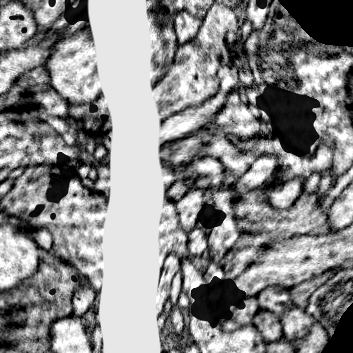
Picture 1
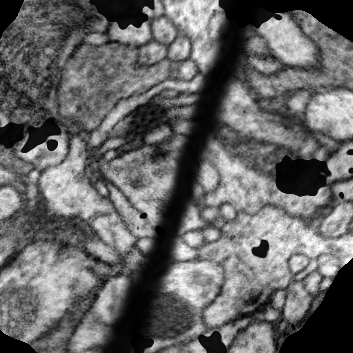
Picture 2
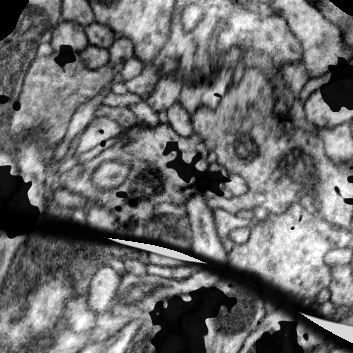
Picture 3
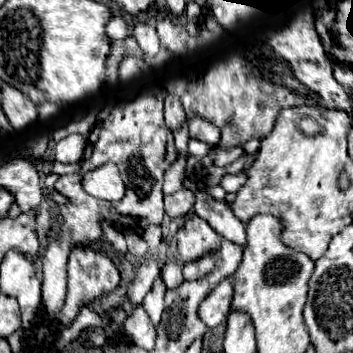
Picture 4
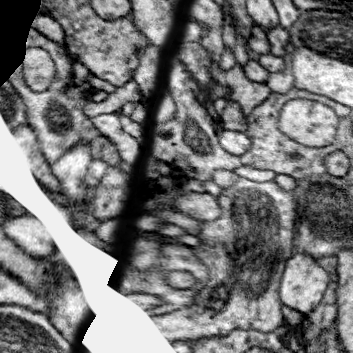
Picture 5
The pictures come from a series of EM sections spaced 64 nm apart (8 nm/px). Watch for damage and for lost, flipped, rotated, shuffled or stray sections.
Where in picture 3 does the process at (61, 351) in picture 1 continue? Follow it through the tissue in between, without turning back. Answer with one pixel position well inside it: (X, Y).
(324, 52)

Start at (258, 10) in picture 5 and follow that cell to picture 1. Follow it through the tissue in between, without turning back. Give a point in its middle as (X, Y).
(296, 322)

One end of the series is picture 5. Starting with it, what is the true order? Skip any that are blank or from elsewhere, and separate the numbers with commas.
5, 4, 3, 2, 1

